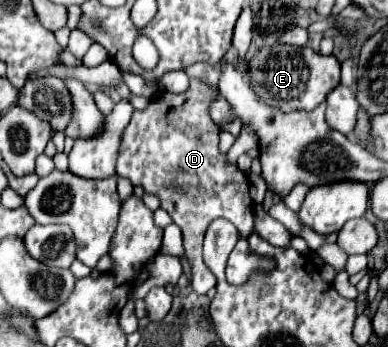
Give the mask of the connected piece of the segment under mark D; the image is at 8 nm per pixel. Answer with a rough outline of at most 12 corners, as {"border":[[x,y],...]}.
{"border":[[190,80],[134,112],[118,176],[158,194],[182,228],[192,288],[214,218],[254,232],[248,178],[218,150]]}

